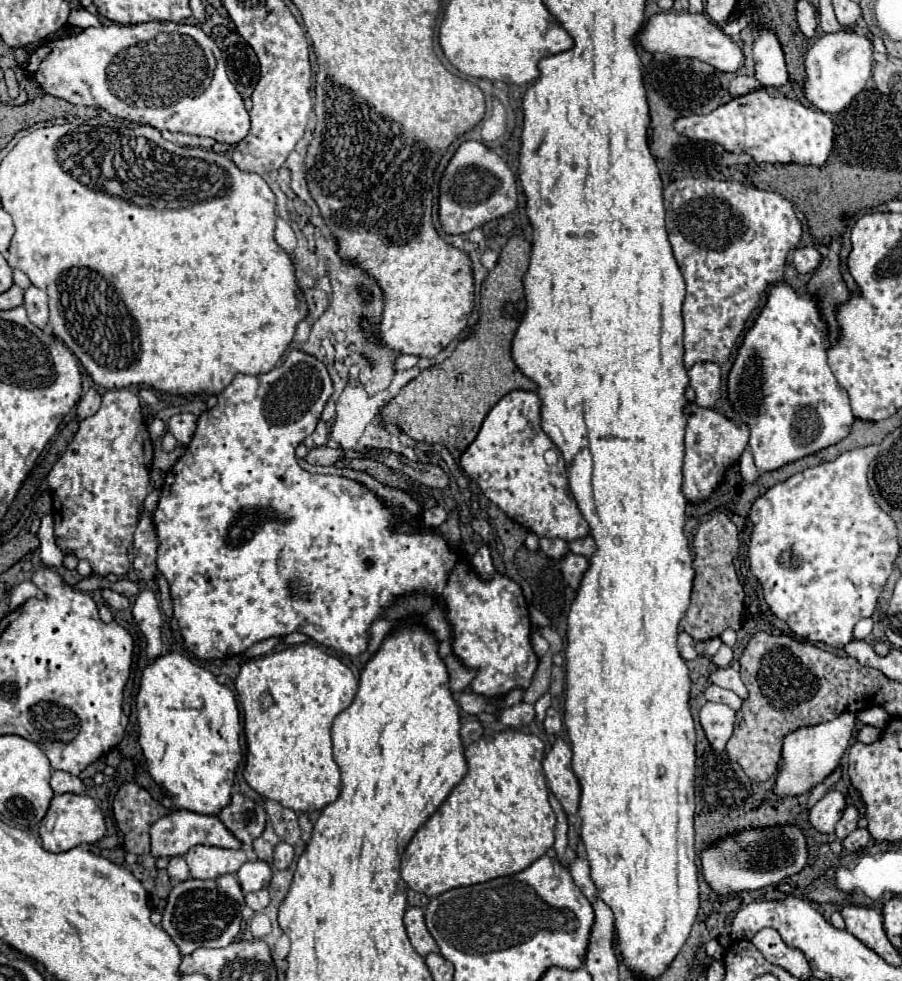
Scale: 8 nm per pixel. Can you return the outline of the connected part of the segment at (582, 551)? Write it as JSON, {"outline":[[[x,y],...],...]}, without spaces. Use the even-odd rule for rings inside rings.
{"outline":[[[587,535],[583,539],[575,539],[575,541],[569,541],[569,551],[571,553],[577,553],[577,555],[585,555],[585,557],[591,557],[593,551],[595,551],[595,541]]]}

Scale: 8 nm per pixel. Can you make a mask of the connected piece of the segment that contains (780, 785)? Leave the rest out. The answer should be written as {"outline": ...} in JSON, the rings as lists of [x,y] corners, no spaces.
{"outline":[[[841,713],[837,719],[797,729],[789,735],[785,735],[783,743],[783,759],[779,763],[779,775],[775,781],[775,793],[777,795],[801,795],[809,789],[813,789],[817,783],[821,783],[841,761],[845,755],[849,741],[855,735],[855,723],[857,717],[853,713]]]}

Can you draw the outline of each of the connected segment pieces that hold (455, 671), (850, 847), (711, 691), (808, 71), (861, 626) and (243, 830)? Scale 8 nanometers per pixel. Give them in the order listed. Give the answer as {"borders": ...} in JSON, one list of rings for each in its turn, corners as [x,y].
{"borders":[[[[449,655],[445,657],[447,661],[447,669],[449,669],[449,687],[451,687],[451,693],[457,693],[457,691],[465,691],[465,687],[469,687],[475,671],[467,671],[455,655]]],[[[855,829],[851,835],[847,835],[843,839],[843,847],[847,851],[861,851],[869,843],[869,839],[871,839],[871,835],[867,829]]],[[[709,685],[709,687],[707,687],[705,699],[707,699],[707,701],[721,701],[721,703],[729,705],[729,707],[735,709],[735,711],[741,707],[741,699],[739,699],[733,691],[723,689],[723,687],[717,687],[717,685]]],[[[855,23],[843,27],[843,31],[823,33],[815,37],[813,45],[805,55],[805,79],[803,79],[803,95],[807,103],[823,113],[839,113],[843,111],[851,99],[863,91],[865,83],[871,79],[873,69],[873,35],[867,25]]],[[[861,619],[853,629],[853,639],[865,639],[871,633],[871,627],[873,627],[871,619]]],[[[235,793],[231,805],[217,815],[223,825],[243,843],[245,851],[253,857],[251,843],[265,831],[265,809],[241,793]]]]}

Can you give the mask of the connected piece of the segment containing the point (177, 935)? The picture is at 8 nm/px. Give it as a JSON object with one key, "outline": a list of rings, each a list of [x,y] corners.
{"outline":[[[223,875],[211,881],[187,879],[171,889],[161,925],[177,943],[181,955],[189,955],[199,947],[227,947],[239,935],[243,905],[243,891],[235,875]]]}

